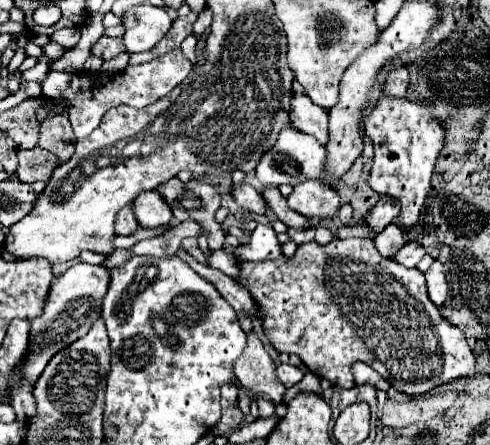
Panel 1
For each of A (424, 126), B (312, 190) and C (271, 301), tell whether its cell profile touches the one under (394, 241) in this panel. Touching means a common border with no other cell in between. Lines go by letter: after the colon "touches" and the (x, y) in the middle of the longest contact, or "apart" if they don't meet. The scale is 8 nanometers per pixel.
A: touches (400, 229)
B: apart
C: touches (379, 252)

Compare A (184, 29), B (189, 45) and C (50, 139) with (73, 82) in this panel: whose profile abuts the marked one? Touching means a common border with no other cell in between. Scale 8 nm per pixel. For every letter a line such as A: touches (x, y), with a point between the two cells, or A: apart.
A: touches (153, 58)
B: touches (187, 57)
C: touches (71, 126)

